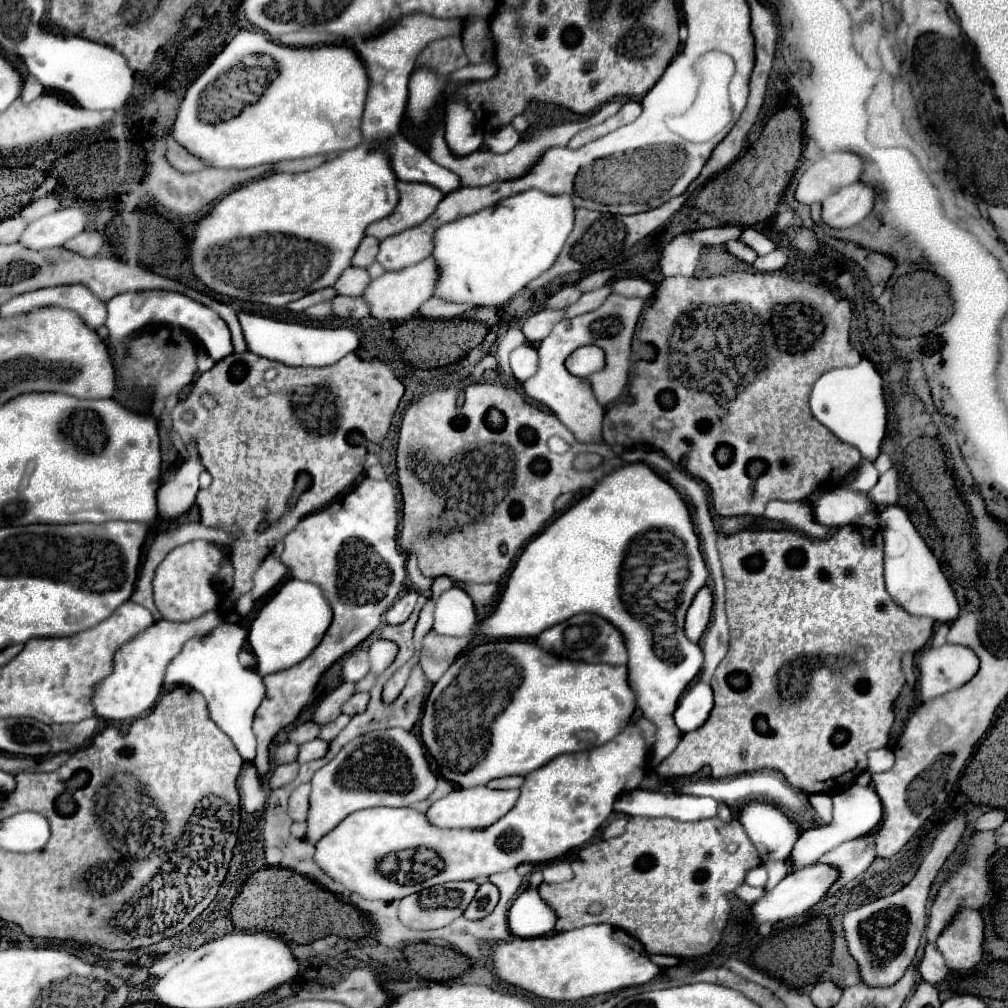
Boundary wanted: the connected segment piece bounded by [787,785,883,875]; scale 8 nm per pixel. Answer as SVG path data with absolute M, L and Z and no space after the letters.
M853 785L851 789L836 794L833 799L833 821L829 825L819 825L815 829L807 829L801 833L799 841L795 843L789 859L787 859L787 875L795 873L795 871L801 871L809 865L815 865L817 859L821 859L821 855L833 851L835 847L839 847L841 843L845 841L851 841L851 839L857 839L861 835L867 835L871 833L879 821L881 821L881 815L883 815L883 809L881 809L881 799L879 795L875 793L875 789L869 785L869 787L859 787L859 785Z

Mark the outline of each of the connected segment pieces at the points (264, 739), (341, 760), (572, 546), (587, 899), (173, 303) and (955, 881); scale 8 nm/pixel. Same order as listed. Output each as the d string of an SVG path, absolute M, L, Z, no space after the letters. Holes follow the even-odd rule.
M365 477L341 501L303 517L285 537L281 561L289 567L291 577L317 583L329 599L335 615L323 641L307 659L285 671L263 677L267 695L255 711L253 721L253 733L257 737L255 769L259 777L269 773L269 743L273 737L291 725L303 707L311 703L323 673L381 625L385 611L393 605L401 591L407 555L397 547L397 495L399 489L391 481Z
M381 729L381 731L371 731L365 733L357 739L353 739L351 743L347 743L325 767L321 767L315 775L313 775L313 791L311 791L311 809L309 809L309 817L307 817L307 839L311 843L317 843L323 835L327 835L333 827L337 827L347 815L351 815L353 811L359 809L367 809L367 807L409 807L417 801L427 799L435 787L437 787L437 775L431 769L431 763L427 759L427 751L425 745L421 743L421 739L405 729Z
M629 463L607 473L587 497L567 509L559 519L555 519L541 535L537 535L521 553L515 563L513 573L509 575L507 589L501 595L501 601L493 615L479 625L474 602L468 594L453 586L443 591L435 603L435 625L433 629L439 635L467 635L467 633L485 633L489 637L537 637L541 631L577 615L577 613L595 613L617 625L625 635L629 651L629 681L637 695L637 705L643 715L657 728L656 741L649 757L649 766L656 767L665 755L671 755L681 739L680 730L675 724L673 713L675 703L685 691L685 687L695 679L703 663L703 651L699 645L691 643L683 633L683 621L687 607L691 605L697 591L705 585L707 567L699 549L699 537L693 527L693 519L687 503L677 493L677 489L661 479L645 463ZM681 551L687 557L689 575L681 589ZM653 557L659 557L663 563L651 563ZM649 579L649 587L643 585Z
M631 817L623 835L591 843L575 855L571 861L575 873L571 881L559 885L541 885L539 893L559 917L555 925L557 933L593 923L609 923L629 931L629 935L643 943L649 955L661 953L689 959L711 953L713 947L719 945L729 917L727 895L743 885L745 875L759 865L759 851L753 847L737 819L723 821L721 817L713 817L705 821L683 823L665 817Z
M139 291L139 293L125 293L125 295L117 295L107 303L109 309L109 317L107 317L107 329L109 329L109 343L113 349L121 349L123 343L127 341L129 335L133 335L135 331L139 331L141 327L159 323L171 323L174 327L193 335L197 341L205 347L205 351L215 359L223 359L229 353L233 353L231 347L231 337L229 337L229 329L225 325L225 321L207 305L197 303L195 299L189 299L183 293L171 293L171 291ZM119 327L121 329L119 333Z
M995 831L977 833L973 837L969 849L965 851L963 865L959 865L953 871L953 875L941 885L941 889L939 889L933 905L931 905L929 923L927 923L927 929L925 929L927 941L931 945L937 945L937 937L941 935L941 931L945 931L943 927L949 927L949 923L953 923L953 917L957 915L957 911L961 911L961 907L969 907L969 909L975 909L975 911L983 911L983 907L987 907L987 905L993 903L995 889L991 885L991 875L989 875L991 863L989 863L989 859L995 853L995 841L997 841L997 833Z

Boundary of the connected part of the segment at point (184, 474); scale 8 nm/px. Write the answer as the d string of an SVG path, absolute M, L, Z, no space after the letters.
M193 441L185 445L185 453L185 461L177 467L177 475L157 493L159 513L169 513L169 519L183 515L195 503L195 495L199 491L199 475L205 469L199 461L199 453Z

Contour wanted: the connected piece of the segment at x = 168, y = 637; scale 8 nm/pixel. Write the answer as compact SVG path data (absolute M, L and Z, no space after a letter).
M209 611L187 623L157 621L157 623L153 623L153 627L149 627L147 631L137 635L137 639L125 643L115 655L113 675L103 679L95 689L93 705L95 705L97 717L111 719L111 721L125 721L125 719L135 719L135 717L143 715L147 709L151 709L151 705L159 697L167 663L181 651L181 647L187 639L209 633L221 621L223 621L223 617L217 615L215 611Z

